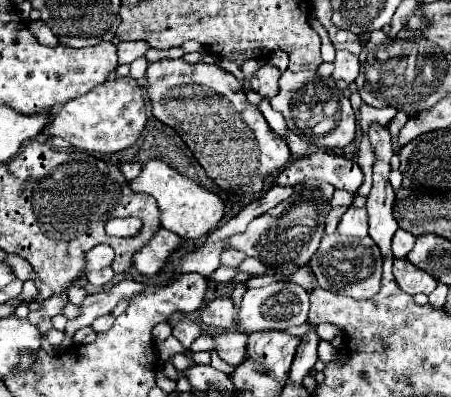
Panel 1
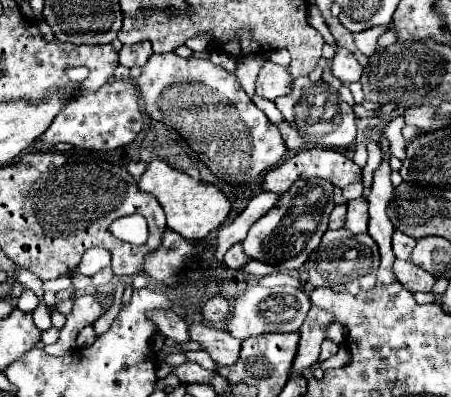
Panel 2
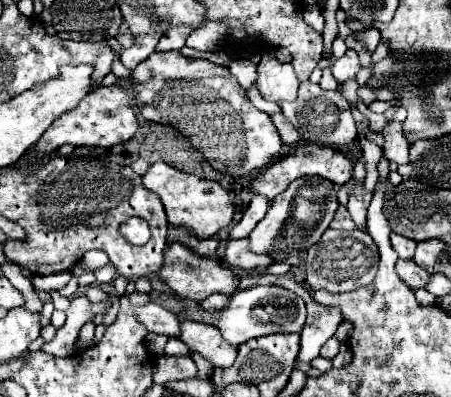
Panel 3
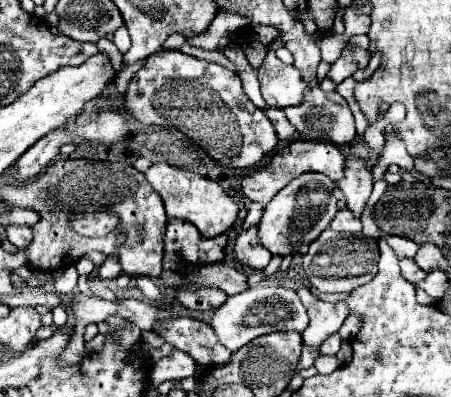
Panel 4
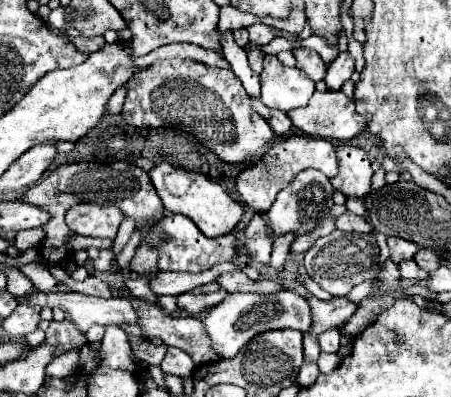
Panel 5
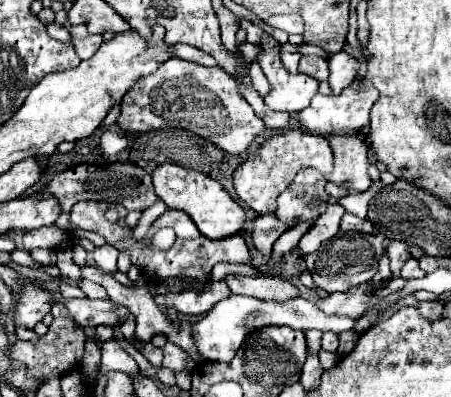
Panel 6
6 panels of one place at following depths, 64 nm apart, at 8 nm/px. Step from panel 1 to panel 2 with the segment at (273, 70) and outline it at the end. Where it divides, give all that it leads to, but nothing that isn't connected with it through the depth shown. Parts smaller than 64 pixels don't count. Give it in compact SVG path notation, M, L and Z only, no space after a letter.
M270 60L264 62L264 66L260 68L258 80L256 80L256 94L268 100L276 100L280 96L290 94L292 88L292 74L288 72L288 68L282 68Z

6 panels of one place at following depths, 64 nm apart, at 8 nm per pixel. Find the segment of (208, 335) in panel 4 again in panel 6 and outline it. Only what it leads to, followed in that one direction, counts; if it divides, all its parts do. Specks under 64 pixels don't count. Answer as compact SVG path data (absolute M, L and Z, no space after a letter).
M88 264L82 266L82 278L84 278L84 280L90 280L90 282L94 282L94 284L100 284L102 288L106 288L110 300L114 300L114 302L120 304L120 306L126 306L126 308L136 316L136 330L134 330L134 334L132 334L134 340L148 342L154 334L166 334L168 340L172 340L174 344L178 344L180 348L184 348L196 362L200 362L200 356L196 356L196 346L192 344L192 322L180 322L180 328L176 328L176 326L164 316L164 312L156 306L156 302L152 300L150 290L148 290L146 286L124 286L124 284L116 282L112 274L106 274L106 272L102 272L100 268L88 266Z

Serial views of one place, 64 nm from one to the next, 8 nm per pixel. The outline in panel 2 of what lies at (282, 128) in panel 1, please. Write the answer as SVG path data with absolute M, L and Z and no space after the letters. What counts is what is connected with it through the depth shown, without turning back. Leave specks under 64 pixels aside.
M254 94L252 96L252 102L270 118L270 122L272 124L278 124L280 120L282 120L282 114L280 114L280 110L276 108L276 104L274 102L270 102L270 100L266 100L266 98L260 98L258 94Z

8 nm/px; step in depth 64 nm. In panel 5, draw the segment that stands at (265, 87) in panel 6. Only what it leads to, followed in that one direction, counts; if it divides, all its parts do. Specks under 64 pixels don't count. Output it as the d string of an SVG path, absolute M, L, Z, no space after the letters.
M248 42L244 49L247 52L249 65L253 72L260 76L263 70L263 58L264 53L261 50L261 46L252 42Z

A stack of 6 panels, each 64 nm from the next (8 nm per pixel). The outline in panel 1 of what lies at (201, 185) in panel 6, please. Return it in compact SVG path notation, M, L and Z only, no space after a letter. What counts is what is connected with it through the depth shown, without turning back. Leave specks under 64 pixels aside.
M148 160L144 164L140 176L130 182L130 188L134 192L146 192L146 194L154 196L160 210L162 210L162 216L160 216L162 228L166 228L186 240L206 236L208 232L212 232L218 226L218 222L224 216L224 202L216 192L206 190L204 186L192 182L184 174L178 174L162 160Z

